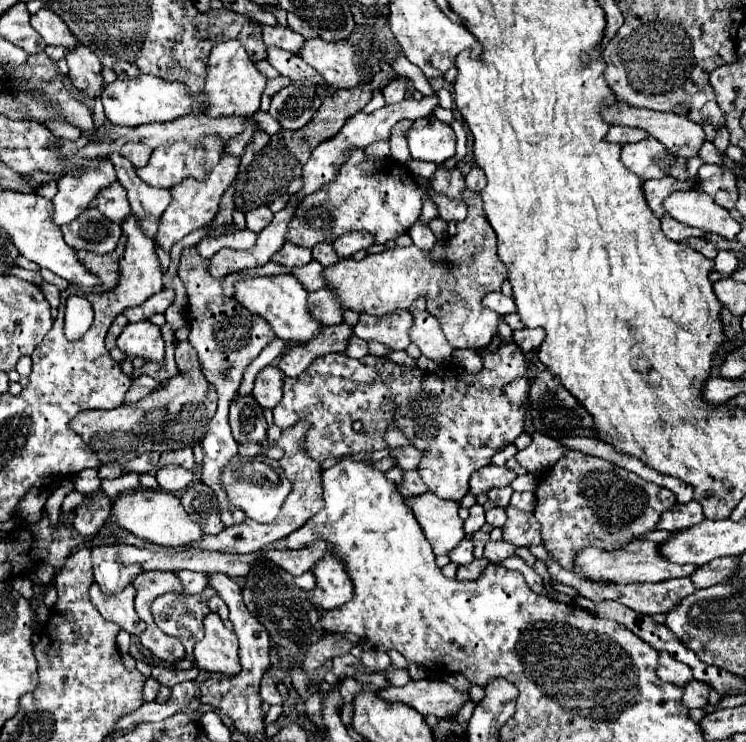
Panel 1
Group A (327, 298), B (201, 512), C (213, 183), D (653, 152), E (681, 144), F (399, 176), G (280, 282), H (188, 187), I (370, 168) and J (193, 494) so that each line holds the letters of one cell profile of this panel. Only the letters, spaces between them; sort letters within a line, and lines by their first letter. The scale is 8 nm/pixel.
A
B J
C H
D
E
F I
G

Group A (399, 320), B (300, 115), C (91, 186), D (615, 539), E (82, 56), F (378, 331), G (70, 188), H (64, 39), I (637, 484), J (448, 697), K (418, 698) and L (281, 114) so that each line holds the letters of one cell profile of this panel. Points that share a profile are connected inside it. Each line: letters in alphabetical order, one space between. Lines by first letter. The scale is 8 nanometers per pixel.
A F
B L
C G
D I
E
H
J K

